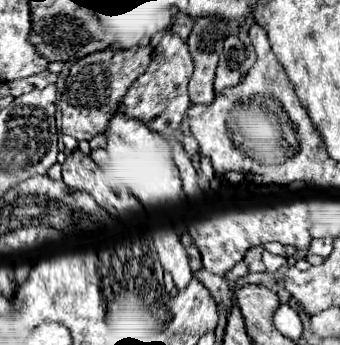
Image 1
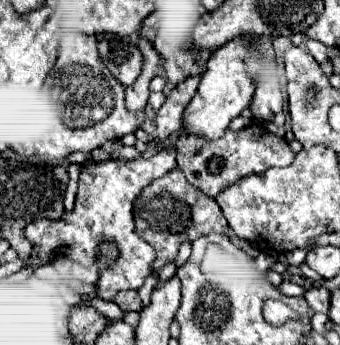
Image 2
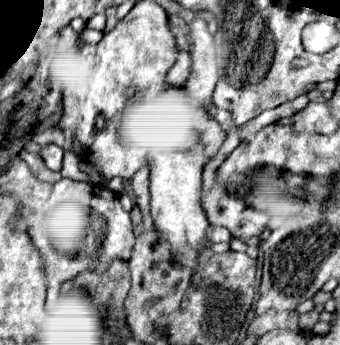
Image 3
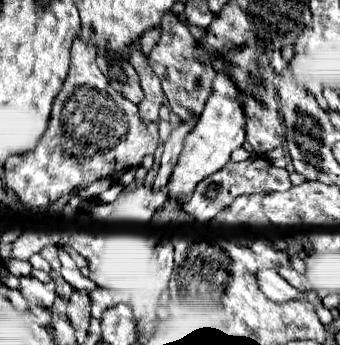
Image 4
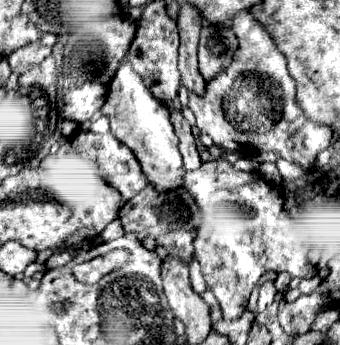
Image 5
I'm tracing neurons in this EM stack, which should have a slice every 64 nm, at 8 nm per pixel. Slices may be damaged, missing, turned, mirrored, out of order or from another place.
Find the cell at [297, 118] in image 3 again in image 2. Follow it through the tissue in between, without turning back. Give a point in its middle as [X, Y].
[327, 261]

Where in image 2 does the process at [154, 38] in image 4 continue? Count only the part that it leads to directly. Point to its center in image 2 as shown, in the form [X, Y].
[150, 25]

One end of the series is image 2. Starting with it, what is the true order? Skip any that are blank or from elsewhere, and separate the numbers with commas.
2, 4, 5, 1, 3

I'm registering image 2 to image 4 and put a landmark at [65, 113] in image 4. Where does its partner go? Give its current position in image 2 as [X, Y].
[56, 91]

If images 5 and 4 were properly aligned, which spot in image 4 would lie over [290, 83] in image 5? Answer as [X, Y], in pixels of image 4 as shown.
[58, 97]

